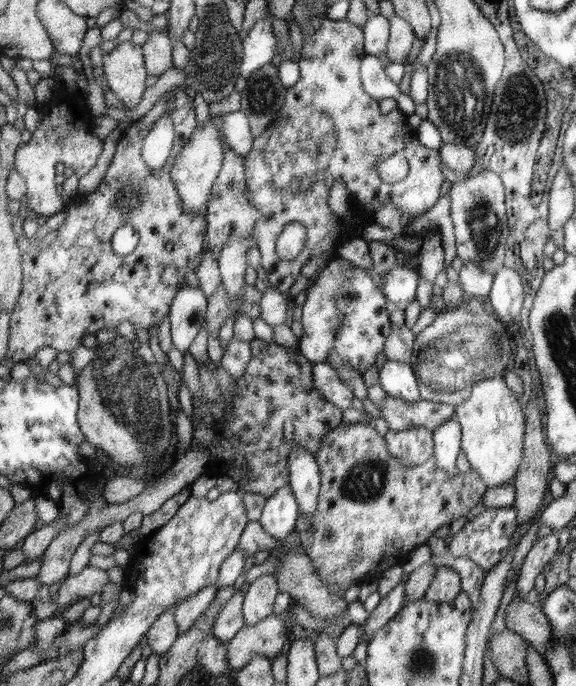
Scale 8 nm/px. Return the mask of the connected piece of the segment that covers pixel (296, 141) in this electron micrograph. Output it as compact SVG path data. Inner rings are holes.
M328 19L323 22L323 26L320 27L315 34L310 35L310 39L306 39L306 44L303 44L302 52L300 52L300 61L297 63L300 67L300 78L299 81L293 85L292 87L287 88L285 98L284 98L284 105L282 105L281 115L279 116L278 120L272 120L274 122L271 129L264 131L260 136L255 137L253 142L253 149L249 151L248 154L244 155L246 158L246 167L247 167L247 193L250 195L251 202L262 212L263 216L259 220L258 224L255 225L254 233L252 234L252 238L256 242L258 242L259 251L262 254L262 268L265 270L266 276L268 277L269 283L274 288L277 288L280 292L288 292L289 288L296 282L298 276L300 276L302 267L304 267L310 261L310 251L318 244L318 242L322 242L332 229L334 228L334 224L337 222L338 218L341 218L340 224L342 227L345 228L345 236L340 237L340 244L353 238L356 238L355 234L358 234L359 237L362 236L362 230L368 224L371 224L371 216L369 214L374 209L379 209L382 205L386 204L387 202L394 203L404 214L412 215L414 218L417 216L423 215L425 212L428 212L436 202L438 202L438 198L440 198L440 188L442 188L442 184L444 184L444 173L442 173L442 161L441 156L438 151L432 151L429 148L426 148L424 145L418 142L417 137L417 129L414 129L408 123L408 116L404 115L404 112L395 109L390 112L390 114L386 114L383 116L380 110L379 101L376 99L372 99L371 96L367 93L366 89L362 83L362 62L363 58L366 57L367 51L366 48L363 46L364 36L363 30L359 26L355 26L346 20L338 21L338 20L331 20ZM393 154L403 154L406 157L406 160L409 164L409 171L408 174L402 179L398 180L398 182L386 182L386 180L382 180L380 178L379 172L375 171L375 164L379 162L379 160L386 160L389 156ZM336 178L342 178L344 180L344 184L346 184L346 188L349 192L349 200L350 200L350 213L354 214L357 219L357 223L355 223L354 230L348 229L348 225L342 217L337 216L336 214L332 214L330 212L330 208L328 208L328 192L330 192L330 188L332 188L332 182L336 180ZM300 222L303 223L304 226L307 227L307 240L304 248L296 258L296 260L292 260L290 262L284 262L282 259L279 258L278 253L276 251L276 244L279 238L279 234L283 232L284 228L288 226L288 224Z

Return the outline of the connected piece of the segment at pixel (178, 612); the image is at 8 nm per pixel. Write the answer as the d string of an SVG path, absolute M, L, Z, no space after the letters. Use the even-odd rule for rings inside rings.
M215 585L210 586L200 593L188 597L187 600L180 601L172 608L180 633L186 632L202 614L205 614L205 611L211 606L216 592Z

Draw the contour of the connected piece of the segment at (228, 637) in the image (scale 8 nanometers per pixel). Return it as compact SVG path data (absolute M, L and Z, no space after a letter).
M239 590L233 594L230 600L222 604L223 608L218 613L211 630L211 635L220 642L230 642L245 626L242 612L243 600L244 592Z

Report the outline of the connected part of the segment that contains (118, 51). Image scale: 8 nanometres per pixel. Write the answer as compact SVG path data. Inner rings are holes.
M124 42L103 55L103 69L110 90L118 94L125 109L132 109L142 101L148 73L143 50Z

